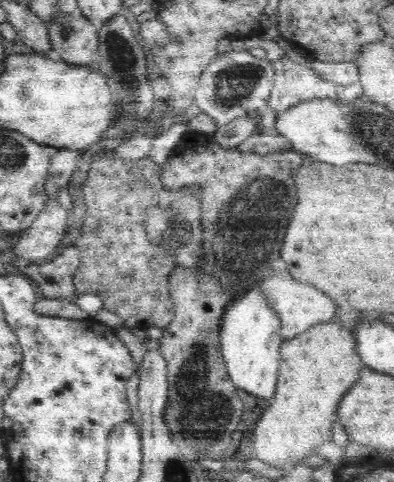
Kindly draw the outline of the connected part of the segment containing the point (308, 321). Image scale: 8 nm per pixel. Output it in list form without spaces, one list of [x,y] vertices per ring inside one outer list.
[[[287,270],[271,272],[261,284],[262,293],[264,293],[268,305],[280,317],[280,334],[283,336],[283,340],[290,340],[316,324],[335,320],[338,306],[334,300],[328,298],[328,295],[321,290],[316,290],[315,286],[311,284],[308,286],[308,284],[296,280]]]

